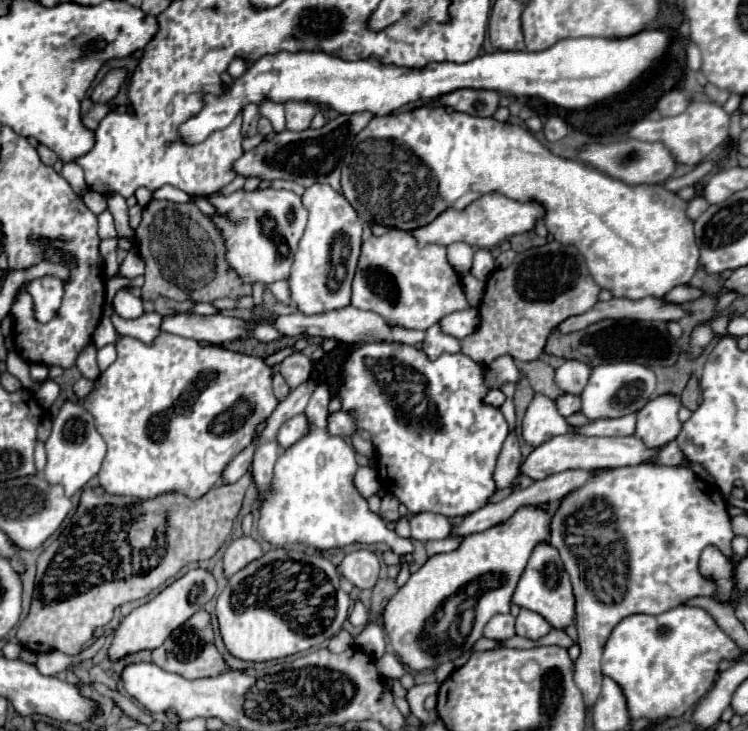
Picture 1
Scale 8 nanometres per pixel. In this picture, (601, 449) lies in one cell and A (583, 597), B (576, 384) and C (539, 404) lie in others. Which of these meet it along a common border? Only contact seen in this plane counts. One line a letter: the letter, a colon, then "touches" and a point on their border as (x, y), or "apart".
A: touches (623, 466)
B: apart
C: touches (551, 437)

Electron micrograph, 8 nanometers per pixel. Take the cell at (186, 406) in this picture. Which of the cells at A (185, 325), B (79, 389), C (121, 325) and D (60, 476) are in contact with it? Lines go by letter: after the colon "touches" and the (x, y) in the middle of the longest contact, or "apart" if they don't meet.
A: touches (191, 338)
B: touches (90, 392)
C: touches (139, 339)
D: touches (99, 434)

